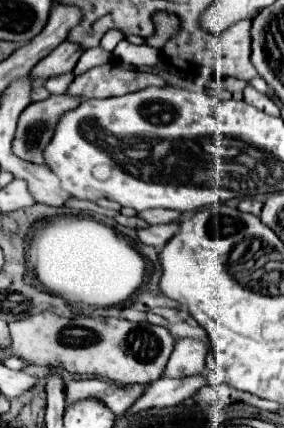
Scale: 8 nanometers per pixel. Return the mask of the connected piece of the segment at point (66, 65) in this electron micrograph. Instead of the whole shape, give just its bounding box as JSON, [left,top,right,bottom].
[29,42,83,82]

